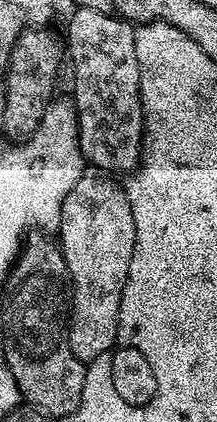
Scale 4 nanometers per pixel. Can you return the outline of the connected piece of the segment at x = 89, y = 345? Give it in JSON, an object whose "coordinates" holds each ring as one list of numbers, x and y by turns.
{"coordinates":[[87,173,79,179,63,201,57,237,67,263,70,277,69,342,80,361,90,362,111,349,118,337,119,306,123,287,130,271,131,255,134,254,135,225,129,196,124,186,114,178,97,173]]}

